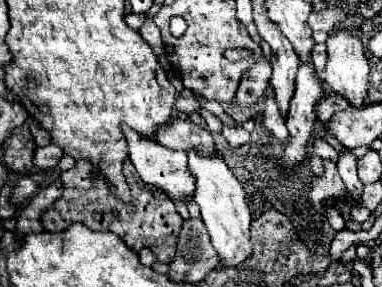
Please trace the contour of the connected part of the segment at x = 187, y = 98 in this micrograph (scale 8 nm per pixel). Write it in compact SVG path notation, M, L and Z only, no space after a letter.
M177 95L177 101L175 101L173 109L177 113L197 113L201 109L201 105L193 95Z

